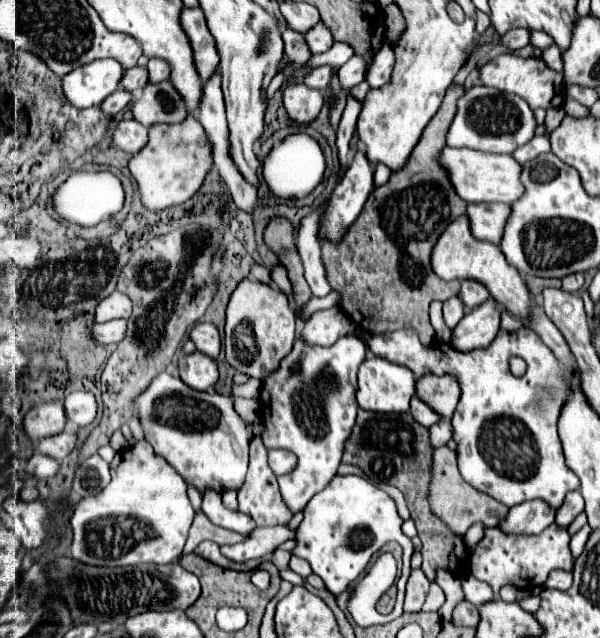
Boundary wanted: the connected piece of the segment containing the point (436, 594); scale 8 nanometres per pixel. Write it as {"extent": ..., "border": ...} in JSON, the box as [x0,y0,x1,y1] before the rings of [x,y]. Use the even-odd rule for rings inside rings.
{"extent":[423,583,445,611],"border":[[[431,583],[431,589],[429,589],[429,595],[427,595],[427,601],[425,601],[423,609],[425,611],[437,611],[443,603],[445,603],[443,589],[437,583]]]}

